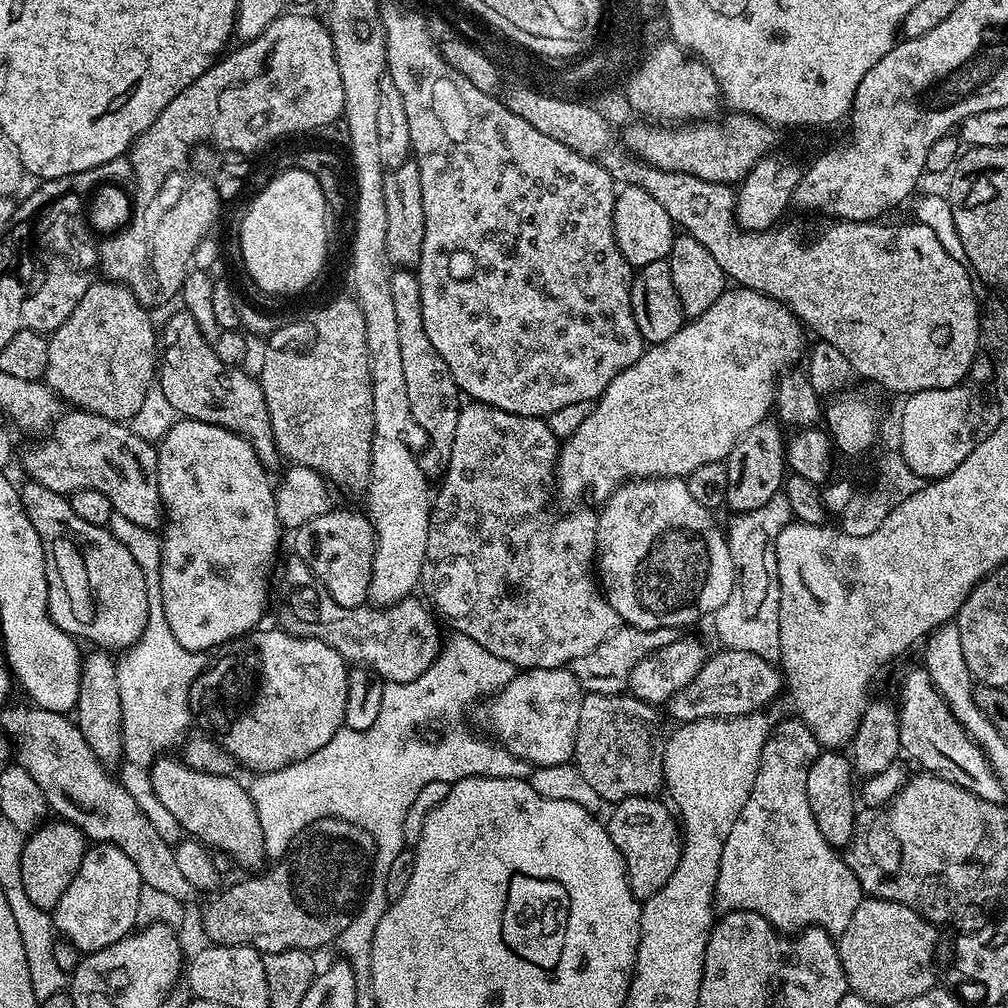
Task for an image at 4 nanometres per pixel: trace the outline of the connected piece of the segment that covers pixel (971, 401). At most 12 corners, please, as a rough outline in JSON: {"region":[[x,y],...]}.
{"region":[[970,384],[913,392],[900,414],[911,475],[951,474],[1000,416]]}

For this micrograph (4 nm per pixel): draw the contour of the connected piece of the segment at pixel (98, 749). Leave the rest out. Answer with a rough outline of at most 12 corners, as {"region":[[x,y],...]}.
{"region":[[92,650],[80,662],[74,719],[109,770],[121,767],[117,661]]}

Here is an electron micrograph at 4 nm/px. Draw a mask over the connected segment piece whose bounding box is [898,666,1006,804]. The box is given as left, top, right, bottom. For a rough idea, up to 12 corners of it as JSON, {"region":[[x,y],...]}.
{"region":[[923,667],[900,684],[900,747],[995,804],[1006,789]]}

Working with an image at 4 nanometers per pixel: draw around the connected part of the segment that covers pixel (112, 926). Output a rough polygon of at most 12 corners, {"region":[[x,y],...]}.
{"region":[[93,843],[52,912],[80,954],[138,924],[138,866]]}

